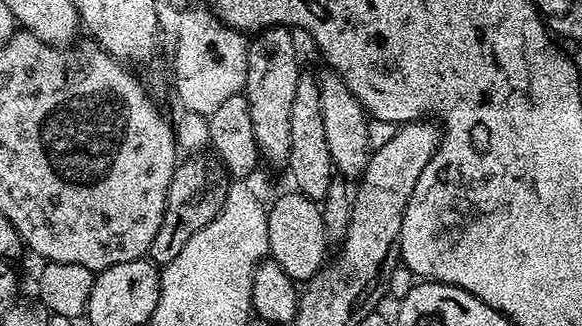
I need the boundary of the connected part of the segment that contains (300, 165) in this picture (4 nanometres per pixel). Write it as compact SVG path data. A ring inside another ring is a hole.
M302 74L295 85L295 97L291 104L291 153L287 174L293 178L296 194L321 201L327 193L327 185L335 178L331 153L327 149L327 136L323 130L323 115L319 105L319 85L314 76Z

